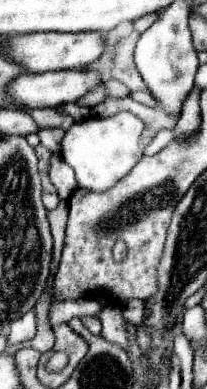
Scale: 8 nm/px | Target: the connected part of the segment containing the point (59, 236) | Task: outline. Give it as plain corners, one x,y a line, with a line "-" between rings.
61,200
59,206
55,210
47,210
47,218
51,224
51,234
55,240
55,248
53,248
53,266
59,264
59,254
63,248
63,238
65,238
65,224
67,224
67,202

